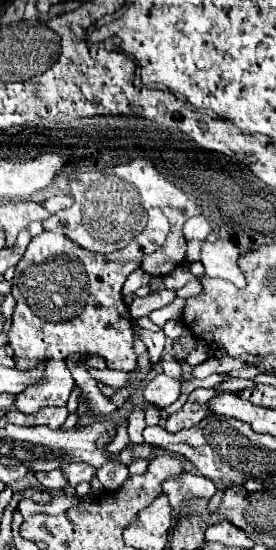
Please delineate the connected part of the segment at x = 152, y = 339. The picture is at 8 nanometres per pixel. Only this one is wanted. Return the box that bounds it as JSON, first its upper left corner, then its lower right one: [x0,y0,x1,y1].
[138,331,166,367]

